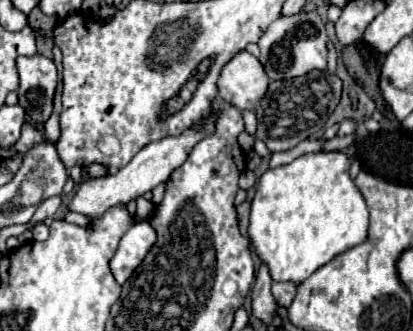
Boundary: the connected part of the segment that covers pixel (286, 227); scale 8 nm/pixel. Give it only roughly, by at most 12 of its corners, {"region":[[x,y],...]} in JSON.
{"region":[[344,152],[268,170],[248,234],[300,284],[368,238]]}

